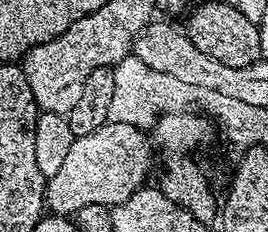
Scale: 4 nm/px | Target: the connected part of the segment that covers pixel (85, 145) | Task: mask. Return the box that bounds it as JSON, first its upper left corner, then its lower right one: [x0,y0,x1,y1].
[46,120,154,215]

